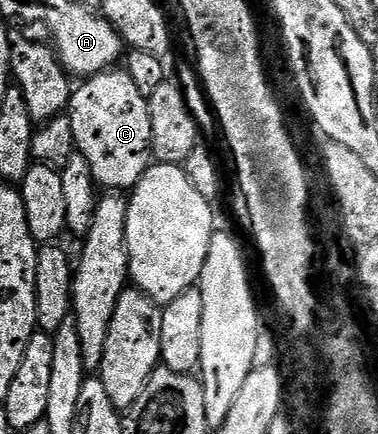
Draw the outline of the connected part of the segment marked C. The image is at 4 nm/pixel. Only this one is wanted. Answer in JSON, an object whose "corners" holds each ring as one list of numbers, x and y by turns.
{"corners":[[120,67,95,73,79,84,73,88,72,102,66,110,74,127,78,152,90,163,97,186,108,191,135,189,154,161,148,98,142,95,132,76]]}

